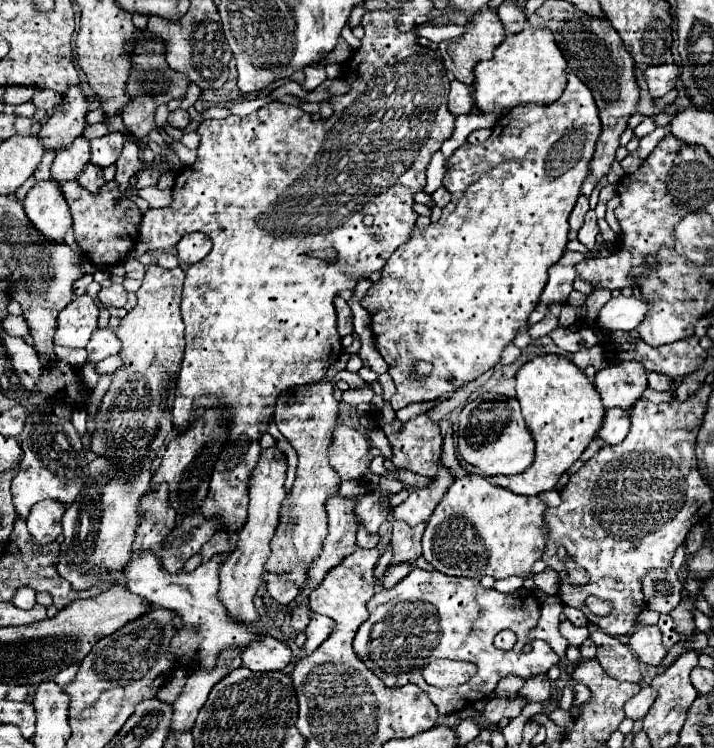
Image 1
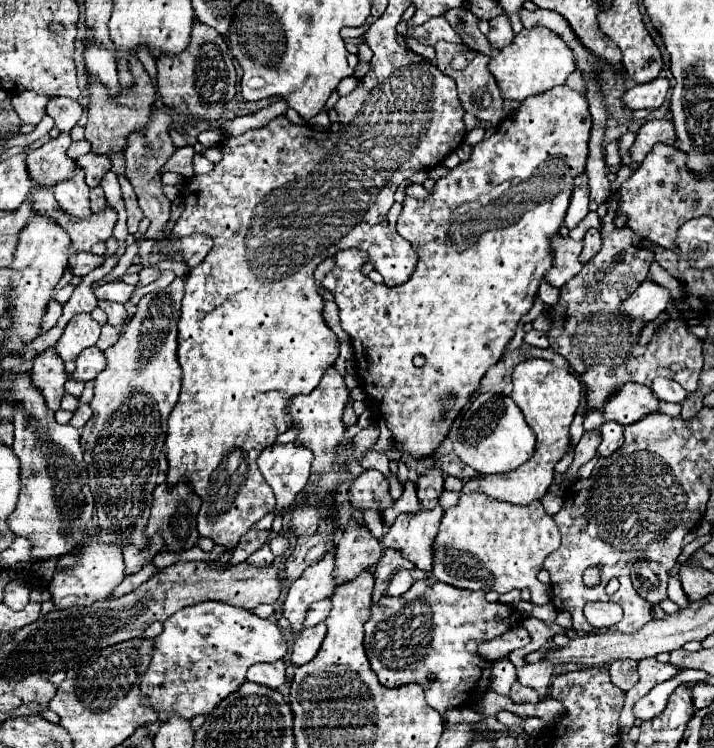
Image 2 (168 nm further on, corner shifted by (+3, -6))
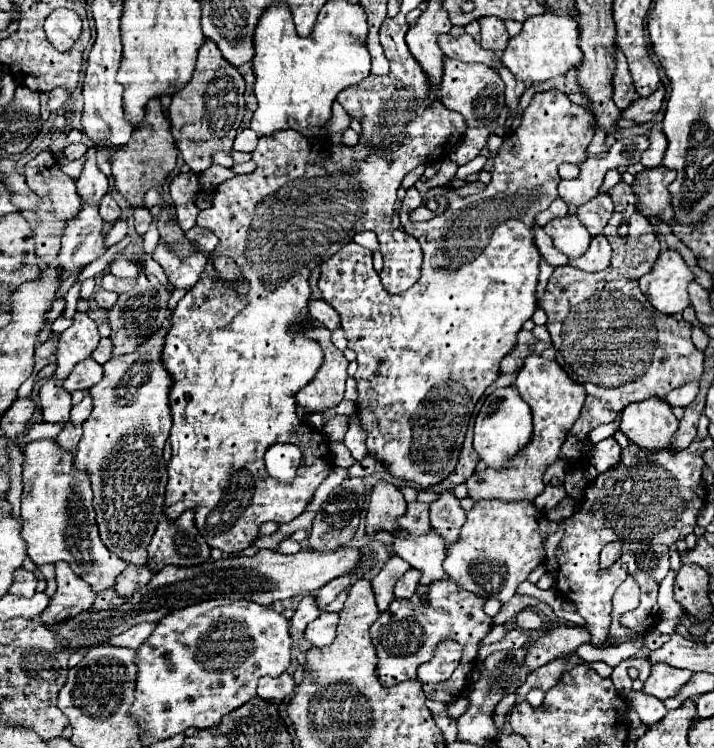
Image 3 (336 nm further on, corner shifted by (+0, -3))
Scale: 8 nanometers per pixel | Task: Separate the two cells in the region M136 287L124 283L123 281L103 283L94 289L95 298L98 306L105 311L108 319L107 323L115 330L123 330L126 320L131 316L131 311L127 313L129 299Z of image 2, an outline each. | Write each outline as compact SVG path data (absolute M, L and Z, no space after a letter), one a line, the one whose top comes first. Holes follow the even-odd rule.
M123 281L103 283L94 289L95 298L98 301L106 300L109 302L129 305L129 299L136 287L124 283Z
M101 300L98 301L98 306L105 311L108 317L107 323L109 323L111 327L118 332L123 330L126 320L131 316L131 311L127 313L127 308L130 309L129 305Z

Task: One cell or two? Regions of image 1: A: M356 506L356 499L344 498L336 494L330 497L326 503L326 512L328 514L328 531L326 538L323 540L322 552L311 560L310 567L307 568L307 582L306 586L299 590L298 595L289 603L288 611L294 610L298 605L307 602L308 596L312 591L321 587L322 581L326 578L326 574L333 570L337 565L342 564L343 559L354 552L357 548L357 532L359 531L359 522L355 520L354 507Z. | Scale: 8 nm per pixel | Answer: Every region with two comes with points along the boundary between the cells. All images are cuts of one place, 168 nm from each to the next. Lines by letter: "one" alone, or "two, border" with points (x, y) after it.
A: one

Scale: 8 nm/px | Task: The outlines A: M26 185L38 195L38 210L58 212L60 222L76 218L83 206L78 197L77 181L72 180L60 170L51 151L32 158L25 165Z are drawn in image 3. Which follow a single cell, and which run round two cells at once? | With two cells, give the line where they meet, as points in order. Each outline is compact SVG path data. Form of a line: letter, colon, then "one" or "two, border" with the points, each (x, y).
A: one

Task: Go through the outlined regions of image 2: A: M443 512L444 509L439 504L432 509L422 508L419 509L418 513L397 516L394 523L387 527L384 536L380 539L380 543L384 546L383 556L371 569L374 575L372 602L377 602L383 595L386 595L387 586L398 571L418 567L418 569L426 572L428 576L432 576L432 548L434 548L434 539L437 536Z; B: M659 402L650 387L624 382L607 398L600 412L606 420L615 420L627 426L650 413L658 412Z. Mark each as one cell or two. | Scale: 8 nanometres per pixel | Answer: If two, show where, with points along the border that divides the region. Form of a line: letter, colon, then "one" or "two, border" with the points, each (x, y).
A: two, border (384, 548), (398, 549), (415, 566)
B: one

